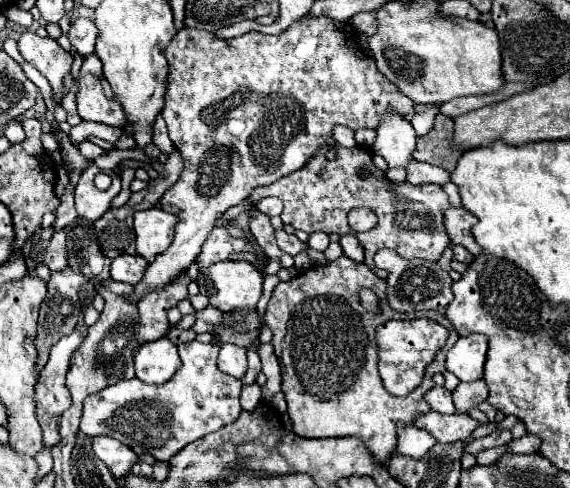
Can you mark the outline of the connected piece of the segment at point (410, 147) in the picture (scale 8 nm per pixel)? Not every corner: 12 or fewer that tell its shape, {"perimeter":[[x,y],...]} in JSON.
{"perimeter":[[384,113],[372,151],[408,167],[416,133],[400,113]]}

